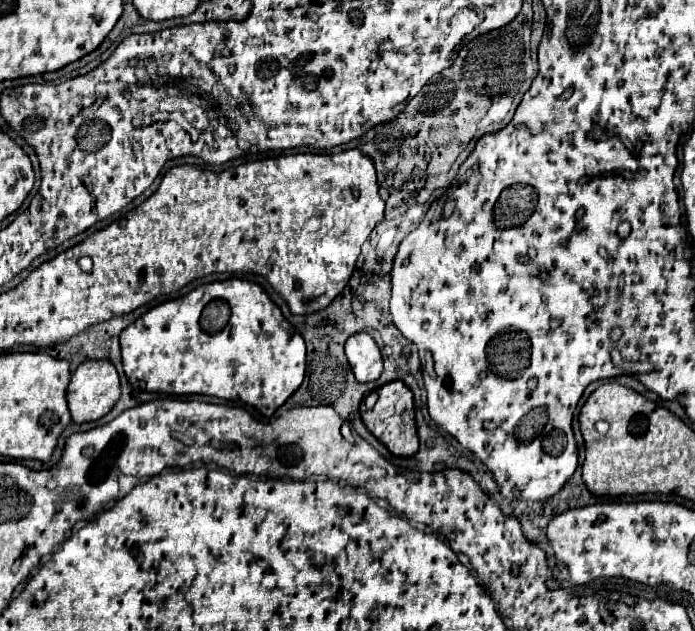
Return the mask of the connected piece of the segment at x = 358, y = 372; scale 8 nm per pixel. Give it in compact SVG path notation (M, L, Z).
M356 332L348 338L346 356L358 382L372 382L382 374L382 354L368 332Z

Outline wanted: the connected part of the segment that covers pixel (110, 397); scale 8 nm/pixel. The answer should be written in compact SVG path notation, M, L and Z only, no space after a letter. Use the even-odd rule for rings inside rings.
M106 358L104 360L86 360L86 362L82 362L74 370L66 394L68 394L68 408L70 408L72 420L76 424L96 422L104 414L108 414L120 398L120 378L118 378L118 372L116 372L114 364Z

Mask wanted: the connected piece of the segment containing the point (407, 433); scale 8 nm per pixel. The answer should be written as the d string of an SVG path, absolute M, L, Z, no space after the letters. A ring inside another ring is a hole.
M388 382L384 386L378 388L378 402L374 404L374 408L366 408L364 404L360 406L360 416L366 424L366 428L388 446L388 450L396 456L414 456L418 452L418 432L416 432L416 420L414 420L414 400L412 400L412 392L410 388L400 382Z

